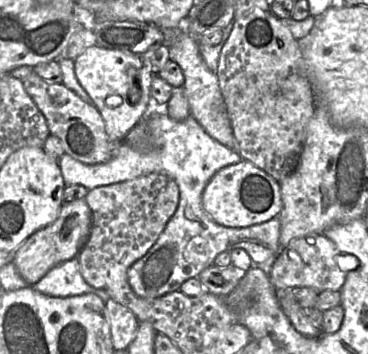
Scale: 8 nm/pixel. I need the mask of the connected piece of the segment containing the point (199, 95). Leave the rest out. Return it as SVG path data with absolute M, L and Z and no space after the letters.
M177 30L176 35L171 39L169 51L170 59L177 62L183 71L184 84L178 88L184 90L191 115L212 138L239 153L239 146L234 138L217 73L210 70L203 60L197 38L185 31Z

